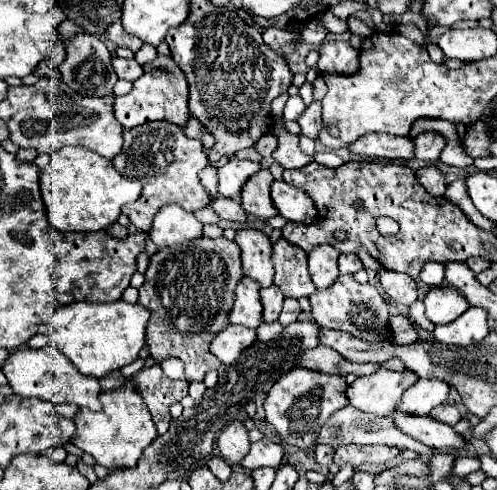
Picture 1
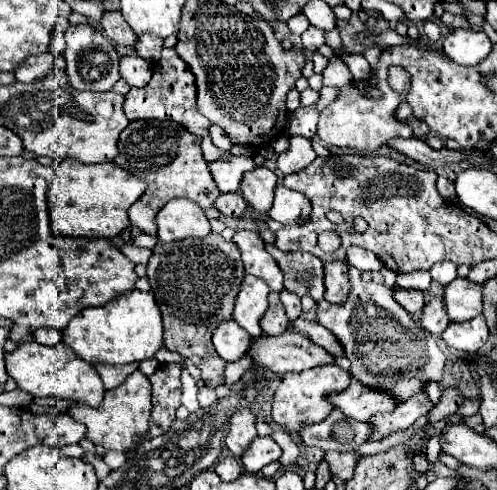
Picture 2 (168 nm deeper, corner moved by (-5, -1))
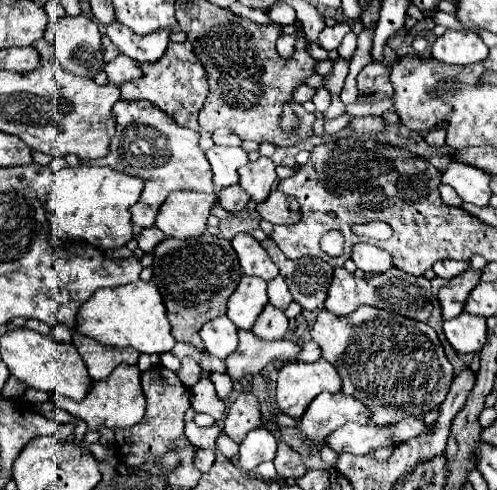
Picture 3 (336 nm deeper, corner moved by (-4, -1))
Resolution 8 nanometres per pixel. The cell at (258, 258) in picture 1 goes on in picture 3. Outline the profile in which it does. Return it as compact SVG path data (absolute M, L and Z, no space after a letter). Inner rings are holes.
M249 233L235 235L231 239L231 245L237 251L237 257L245 275L255 275L265 281L271 281L279 275L277 265L269 259L267 251L259 245L259 241L253 239Z

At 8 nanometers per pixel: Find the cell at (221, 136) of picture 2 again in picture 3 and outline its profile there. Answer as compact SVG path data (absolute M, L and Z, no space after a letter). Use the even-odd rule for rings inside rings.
M217 129L213 133L213 141L215 145L241 145L243 143L243 139L229 129Z

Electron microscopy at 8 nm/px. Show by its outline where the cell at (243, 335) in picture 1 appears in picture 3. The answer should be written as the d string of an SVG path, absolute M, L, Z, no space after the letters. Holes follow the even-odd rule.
M225 315L219 319L207 321L201 327L199 335L205 343L205 349L219 359L225 359L227 355L231 355L237 349L237 341L239 341L237 339L237 327Z

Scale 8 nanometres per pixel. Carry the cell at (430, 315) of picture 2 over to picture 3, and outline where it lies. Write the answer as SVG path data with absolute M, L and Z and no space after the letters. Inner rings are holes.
M467 269L461 275L453 277L445 287L441 287L437 297L439 297L441 307L443 307L443 319L457 317L463 311L471 289L475 289L475 285L479 281L481 281L481 271Z

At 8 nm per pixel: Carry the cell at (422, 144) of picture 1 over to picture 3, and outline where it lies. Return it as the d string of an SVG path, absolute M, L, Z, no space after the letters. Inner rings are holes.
M433 129L425 135L425 141L431 145L431 147L443 147L445 145L445 129Z

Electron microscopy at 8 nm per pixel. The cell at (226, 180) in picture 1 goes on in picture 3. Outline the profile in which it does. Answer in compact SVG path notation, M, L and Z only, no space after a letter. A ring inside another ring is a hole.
M213 145L209 151L205 151L205 157L211 163L213 183L217 191L235 185L239 181L237 169L249 161L247 153L241 147L227 147L227 145Z

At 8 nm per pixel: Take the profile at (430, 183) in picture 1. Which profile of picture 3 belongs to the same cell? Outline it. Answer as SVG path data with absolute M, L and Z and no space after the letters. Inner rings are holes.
M441 183L438 189L441 191L441 199L443 199L447 205L455 205L455 207L461 207L461 205L463 205L463 201L459 199L459 195L457 195L449 185L443 185L443 183Z

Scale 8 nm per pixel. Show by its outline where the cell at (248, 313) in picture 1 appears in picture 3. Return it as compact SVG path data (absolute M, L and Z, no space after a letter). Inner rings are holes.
M241 277L235 293L227 301L227 317L237 329L251 329L267 305L267 283L257 277Z

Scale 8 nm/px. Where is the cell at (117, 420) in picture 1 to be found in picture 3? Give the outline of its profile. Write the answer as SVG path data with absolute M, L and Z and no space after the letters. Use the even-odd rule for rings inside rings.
M121 363L105 379L93 381L91 389L87 391L83 401L73 401L73 399L67 399L63 395L53 395L53 403L59 409L75 415L77 419L83 419L91 431L99 429L101 425L105 425L109 429L131 427L131 425L139 423L145 415L145 397L143 397L143 389L141 389L141 371L139 371L137 365Z

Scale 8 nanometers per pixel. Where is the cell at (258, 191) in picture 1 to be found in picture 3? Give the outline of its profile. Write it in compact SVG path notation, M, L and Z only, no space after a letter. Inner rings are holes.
M259 157L257 161L249 161L239 169L239 185L251 195L255 203L269 197L271 185L277 177L275 167L277 165L269 157Z

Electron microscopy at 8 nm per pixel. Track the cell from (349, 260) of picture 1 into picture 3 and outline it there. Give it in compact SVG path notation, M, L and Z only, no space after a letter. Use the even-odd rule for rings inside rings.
M357 243L353 249L353 261L365 273L385 273L393 267L391 255L369 243Z

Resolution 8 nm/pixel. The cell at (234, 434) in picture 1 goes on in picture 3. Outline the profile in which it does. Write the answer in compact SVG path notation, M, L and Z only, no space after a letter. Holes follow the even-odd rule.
M241 393L229 407L225 417L225 435L229 435L235 443L241 443L247 433L261 425L259 401L253 393Z

